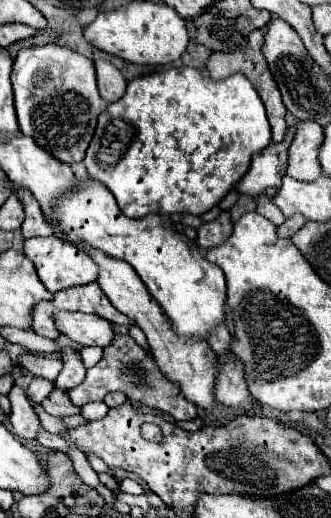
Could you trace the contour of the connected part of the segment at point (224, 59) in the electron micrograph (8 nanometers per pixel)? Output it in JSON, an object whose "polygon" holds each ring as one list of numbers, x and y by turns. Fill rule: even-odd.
{"polygon":[[265,28,251,32,245,46,237,46,235,50,229,50,229,52,213,52,211,58,207,60,207,70,209,70,209,76,213,80,227,78,229,72,241,72,241,74,245,74,249,78,249,82,255,86,257,94,261,96,261,100,263,100,263,104,267,108,267,118,269,118,269,124,271,124,271,130,273,130,273,140,271,142,281,142,283,136,285,136,285,130,287,130,287,110,285,110,285,106,281,102,281,94,277,90,277,84,275,84,275,80,273,80,273,76,269,72,267,60,261,54,263,36,265,36]]}

